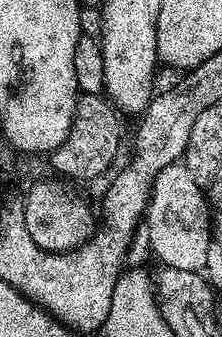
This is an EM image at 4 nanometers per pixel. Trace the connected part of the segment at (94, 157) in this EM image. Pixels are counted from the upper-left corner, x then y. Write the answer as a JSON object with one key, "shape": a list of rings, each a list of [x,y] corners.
{"shape":[[[81,94],[75,104],[71,132],[67,132],[67,140],[63,140],[63,144],[59,144],[59,148],[48,155],[47,162],[69,178],[97,178],[105,173],[108,175],[109,165],[116,160],[117,153],[121,150],[120,120],[122,121],[118,111],[108,97],[101,94]]]}

